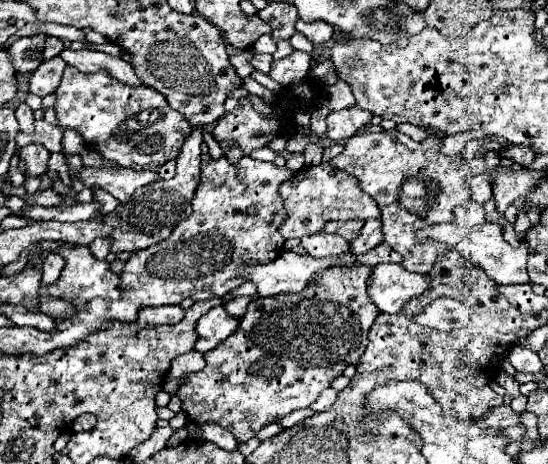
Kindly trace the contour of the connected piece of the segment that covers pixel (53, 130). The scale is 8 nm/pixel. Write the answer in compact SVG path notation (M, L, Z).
M36 121L34 125L36 125L36 131L32 135L24 135L24 133L16 135L18 147L30 145L30 143L40 143L46 149L62 149L62 129L48 125L46 121Z

